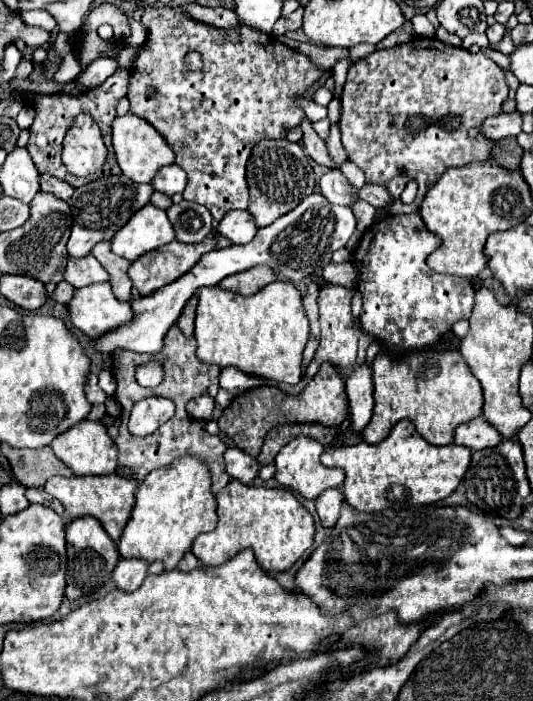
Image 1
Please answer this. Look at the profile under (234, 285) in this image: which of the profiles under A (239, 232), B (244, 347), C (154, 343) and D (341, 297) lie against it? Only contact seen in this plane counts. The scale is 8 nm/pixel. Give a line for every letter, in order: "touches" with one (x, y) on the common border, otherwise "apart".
A: apart
B: touches (245, 295)
C: touches (252, 267)
D: apart

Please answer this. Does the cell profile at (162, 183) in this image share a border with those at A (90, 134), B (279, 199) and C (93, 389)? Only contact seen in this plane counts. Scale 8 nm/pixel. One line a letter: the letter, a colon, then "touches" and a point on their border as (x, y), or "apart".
A: apart
B: apart
C: apart

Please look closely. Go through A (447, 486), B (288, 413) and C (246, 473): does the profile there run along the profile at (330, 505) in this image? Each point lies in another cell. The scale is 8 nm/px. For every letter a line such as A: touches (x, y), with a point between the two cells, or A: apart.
A: touches (343, 494)
B: apart
C: apart

